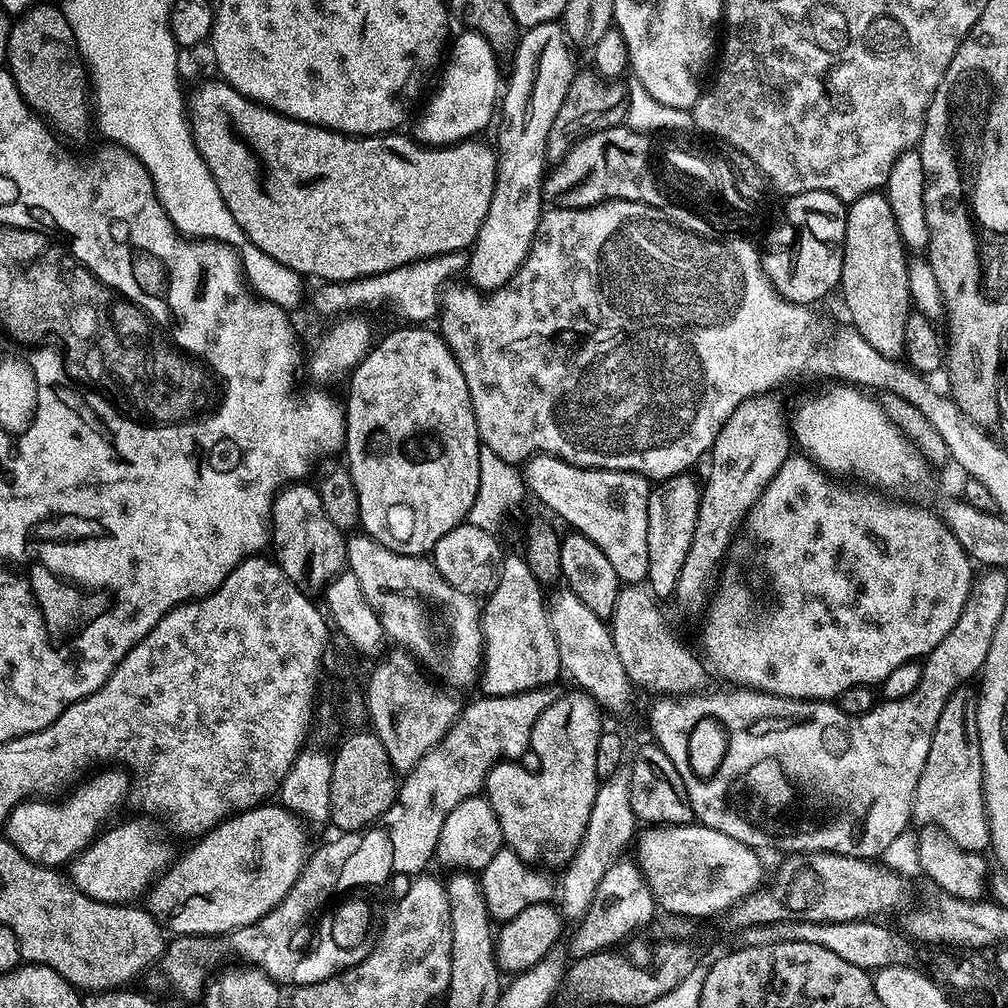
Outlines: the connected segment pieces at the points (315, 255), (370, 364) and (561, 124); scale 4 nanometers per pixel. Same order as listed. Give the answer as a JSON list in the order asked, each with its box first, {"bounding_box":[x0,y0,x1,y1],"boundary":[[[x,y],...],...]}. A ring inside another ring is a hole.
[{"bounding_box":[186,78,497,282],"boundary":[[[219,78],[205,79],[193,88],[196,89],[193,90],[192,96],[190,92],[186,100],[186,119],[191,127],[192,140],[196,144],[198,154],[202,154],[204,166],[210,170],[218,186],[218,194],[222,194],[222,202],[226,202],[230,214],[234,214],[234,222],[238,222],[246,238],[250,238],[250,242],[254,242],[258,250],[270,254],[274,262],[282,262],[282,266],[300,273],[305,278],[317,276],[316,280],[320,282],[345,281],[387,272],[391,268],[417,261],[419,258],[456,254],[459,248],[467,249],[475,245],[478,230],[484,225],[484,219],[488,217],[496,185],[497,155],[489,145],[487,148],[486,145],[479,144],[479,139],[469,138],[445,147],[427,147],[408,134],[407,136],[400,136],[404,134],[346,136],[343,132],[331,132],[329,128],[320,128],[316,124],[303,124],[300,120],[275,112],[273,108],[266,108],[254,100],[248,100]]]},{"bounding_box":[344,326,481,556],"boundary":[[[406,326],[396,328],[389,336],[384,336],[373,343],[367,356],[358,367],[352,369],[348,384],[348,400],[346,399],[346,415],[344,417],[344,448],[348,452],[346,470],[352,475],[352,481],[358,494],[360,507],[359,527],[382,546],[386,546],[399,556],[424,556],[431,553],[435,544],[444,534],[450,533],[455,527],[465,523],[468,511],[474,505],[478,492],[479,464],[478,454],[481,446],[478,426],[474,418],[474,410],[470,402],[470,390],[466,390],[466,378],[462,378],[462,370],[448,349],[448,344],[439,331],[432,332],[428,326]]]},{"bounding_box":[547,70,628,162],"boundary":[[[595,70],[577,71],[576,77],[570,82],[570,90],[566,90],[566,102],[562,102],[562,110],[558,110],[558,118],[554,118],[554,122],[550,126],[550,134],[548,135],[548,154],[547,159],[553,162],[563,160],[566,153],[566,143],[564,144],[564,136],[579,137],[581,134],[598,132],[603,128],[610,128],[616,125],[623,125],[628,115],[628,94],[623,83],[613,82],[600,75]]]}]

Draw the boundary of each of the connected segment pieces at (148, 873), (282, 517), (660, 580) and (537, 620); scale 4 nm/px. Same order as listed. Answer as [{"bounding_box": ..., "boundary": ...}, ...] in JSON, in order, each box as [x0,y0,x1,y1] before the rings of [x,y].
[{"bounding_box":[70,824,170,904],"boundary":[[[120,824],[106,832],[97,835],[84,851],[76,853],[70,864],[70,883],[92,900],[107,904],[135,901],[132,899],[140,891],[141,895],[160,875],[170,855],[158,841],[148,837],[147,830],[140,824]]]},{"bounding_box":[270,482,348,594],"boundary":[[[297,482],[295,484],[287,485],[280,489],[276,493],[276,501],[272,503],[272,527],[270,529],[270,548],[274,553],[274,559],[277,564],[280,565],[281,570],[286,574],[286,578],[290,578],[290,582],[294,582],[294,586],[298,586],[298,590],[307,592],[309,594],[320,594],[323,593],[324,589],[327,588],[333,578],[339,576],[341,572],[345,571],[348,563],[348,542],[345,533],[338,530],[338,526],[334,526],[334,522],[330,522],[330,518],[326,518],[326,510],[322,510],[322,498],[320,497],[319,491],[315,487],[312,488],[308,485],[308,482]]]},{"bounding_box":[646,474,701,598],"boundary":[[[681,474],[659,481],[649,494],[646,525],[649,572],[646,584],[657,598],[673,595],[677,591],[682,562],[686,562],[686,554],[690,554],[690,546],[694,542],[694,526],[698,522],[700,509],[700,489],[701,485],[698,480],[696,484],[692,474]]]},{"bounding_box":[479,555,562,696],"boundary":[[[523,555],[503,557],[496,588],[489,592],[482,608],[484,662],[479,687],[485,696],[513,696],[535,688],[555,685],[562,676],[556,634],[548,621],[545,589],[530,574]]]}]

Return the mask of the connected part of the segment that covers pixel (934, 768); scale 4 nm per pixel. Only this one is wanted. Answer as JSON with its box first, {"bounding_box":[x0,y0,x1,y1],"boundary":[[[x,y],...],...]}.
{"bounding_box":[912,686,989,853],"boundary":[[[961,686],[950,694],[934,738],[930,738],[930,754],[920,772],[912,799],[912,820],[920,826],[935,826],[947,834],[960,848],[983,853],[989,847],[988,815],[984,813],[984,775],[976,721],[976,702],[971,687]]]}

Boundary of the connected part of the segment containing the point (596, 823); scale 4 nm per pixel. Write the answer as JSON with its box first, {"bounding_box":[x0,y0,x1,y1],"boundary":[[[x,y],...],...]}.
{"bounding_box":[568,770,638,901],"boundary":[[[621,770],[607,777],[601,783],[594,798],[594,806],[590,810],[590,822],[586,826],[584,841],[576,852],[574,868],[584,875],[584,880],[572,884],[568,892],[574,899],[583,901],[596,889],[596,883],[606,874],[611,864],[621,859],[624,847],[633,841],[638,830],[638,821],[634,810],[630,806],[630,786],[628,785],[628,772]]]}

